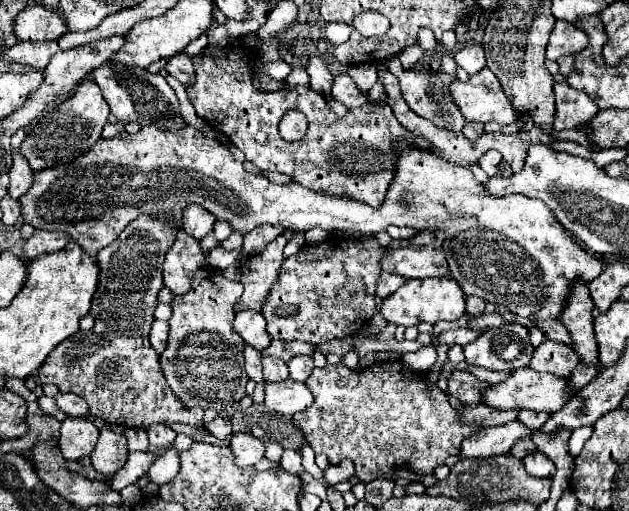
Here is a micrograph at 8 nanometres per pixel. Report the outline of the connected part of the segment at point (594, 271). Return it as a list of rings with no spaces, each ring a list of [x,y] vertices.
[[[155,125],[141,127],[135,135],[123,131],[113,139],[101,139],[89,153],[75,159],[69,165],[59,165],[51,169],[35,171],[35,179],[31,189],[19,199],[23,221],[31,223],[35,229],[45,231],[63,231],[71,235],[89,255],[97,255],[103,247],[107,247],[117,239],[129,221],[139,215],[149,215],[163,223],[175,223],[181,227],[183,209],[187,205],[203,205],[217,219],[227,221],[233,231],[245,235],[257,225],[285,225],[291,231],[307,231],[315,225],[325,231],[353,231],[361,235],[373,235],[389,225],[397,227],[413,227],[413,229],[429,229],[445,233],[445,255],[449,263],[449,271],[453,279],[461,285],[465,295],[477,295],[489,303],[499,303],[509,307],[513,315],[527,317],[531,321],[543,319],[559,319],[563,307],[567,305],[567,297],[575,281],[591,283],[601,271],[603,261],[593,253],[585,251],[555,219],[553,211],[539,199],[531,199],[525,195],[491,195],[483,183],[479,183],[473,173],[465,167],[451,165],[437,155],[415,149],[407,143],[399,145],[399,161],[397,175],[391,181],[387,197],[379,209],[360,201],[351,201],[345,197],[331,197],[325,193],[315,193],[297,183],[289,185],[273,185],[263,175],[251,175],[243,169],[239,161],[231,155],[227,147],[217,143],[215,139],[205,139],[199,129],[187,127],[181,133],[169,133],[157,129]]]

